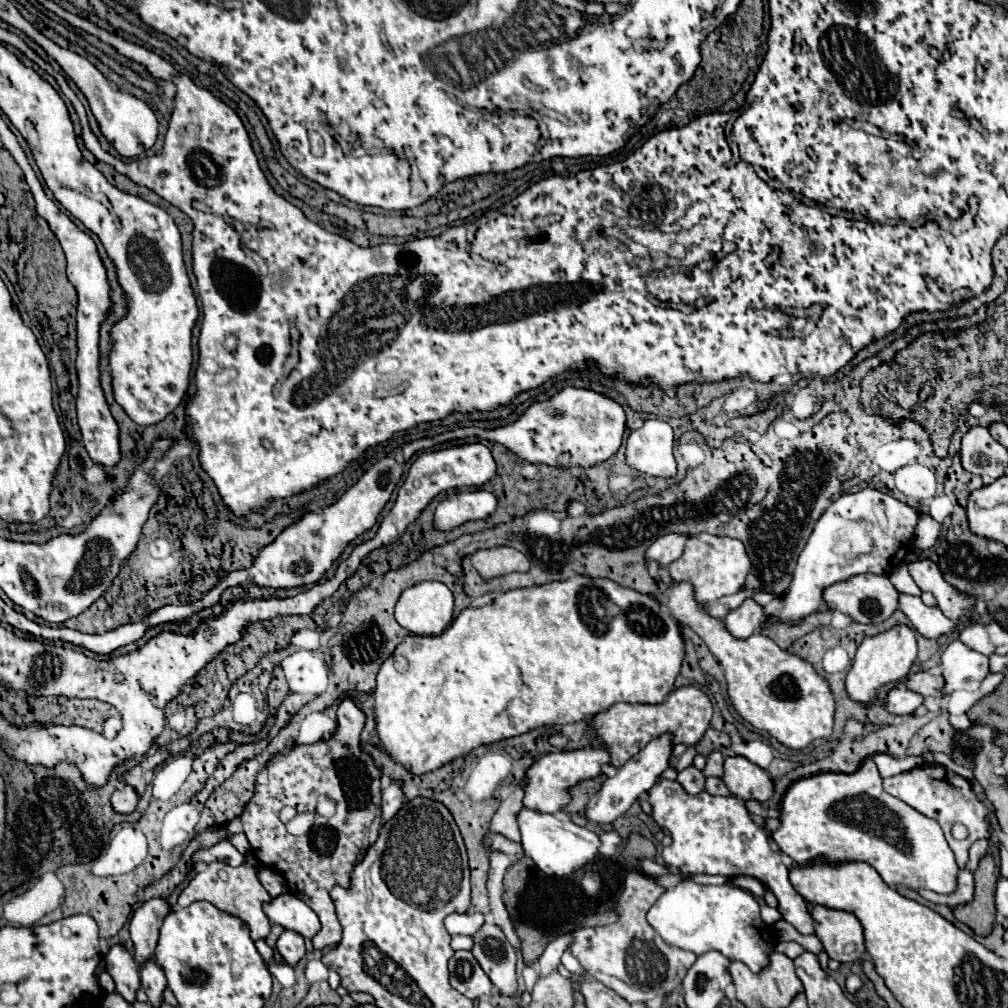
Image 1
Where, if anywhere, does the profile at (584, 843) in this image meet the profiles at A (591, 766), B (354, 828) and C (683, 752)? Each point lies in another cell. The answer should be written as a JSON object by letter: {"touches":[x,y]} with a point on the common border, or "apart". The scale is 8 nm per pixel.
{"A":{"touches":[538,809]},"B":"apart","C":"apart"}

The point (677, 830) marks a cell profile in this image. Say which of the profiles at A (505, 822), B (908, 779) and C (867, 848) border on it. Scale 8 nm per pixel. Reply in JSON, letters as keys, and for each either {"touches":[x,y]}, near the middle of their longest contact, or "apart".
{"A":"apart","B":"apart","C":{"touches":[774,845]}}

